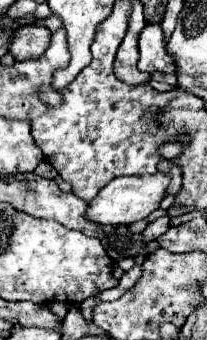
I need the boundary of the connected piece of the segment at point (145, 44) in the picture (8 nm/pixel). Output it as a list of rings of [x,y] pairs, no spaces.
[[[147,24],[139,38],[139,68],[143,72],[165,72],[171,74],[171,56],[165,52],[165,34],[159,24]]]

